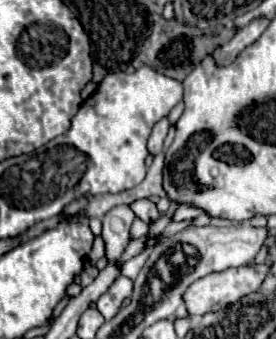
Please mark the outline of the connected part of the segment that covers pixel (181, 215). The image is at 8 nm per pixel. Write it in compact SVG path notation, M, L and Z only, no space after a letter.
M190 204L181 205L173 216L173 221L180 222L186 219L193 219L203 213L203 210L196 208Z

